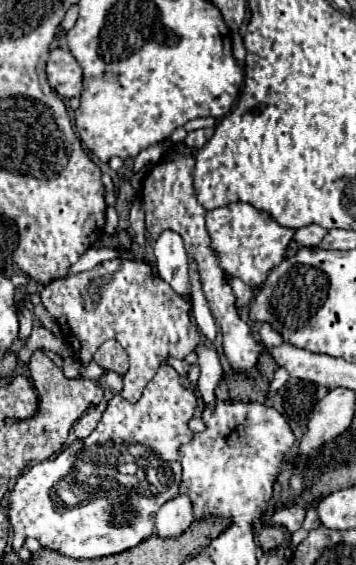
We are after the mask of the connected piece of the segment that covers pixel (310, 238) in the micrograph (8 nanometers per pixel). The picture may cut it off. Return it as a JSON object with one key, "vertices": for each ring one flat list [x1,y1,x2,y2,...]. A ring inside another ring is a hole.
{"vertices":[[306,225,306,227,302,227,302,229,296,231,294,241,298,245,304,245,304,247,316,247,326,237,326,233,328,231,322,225]]}

